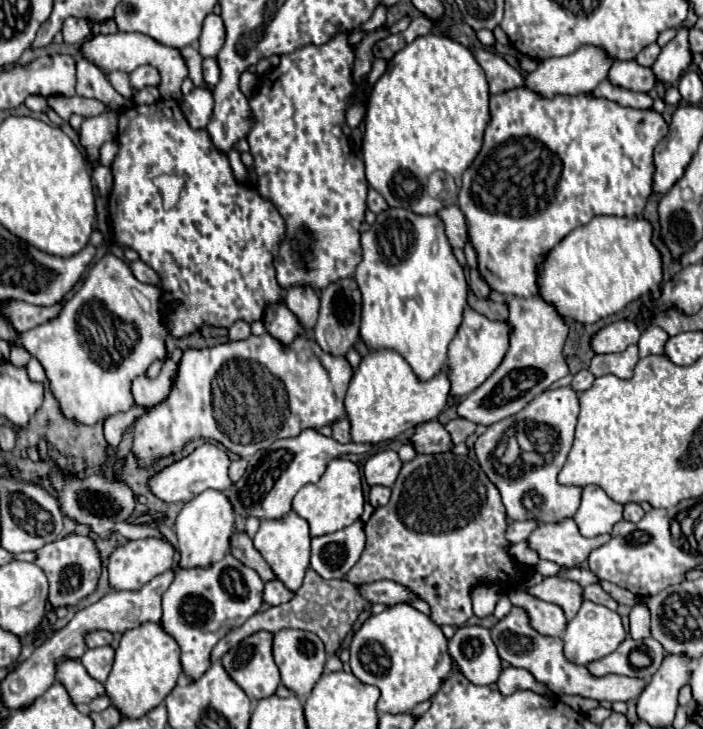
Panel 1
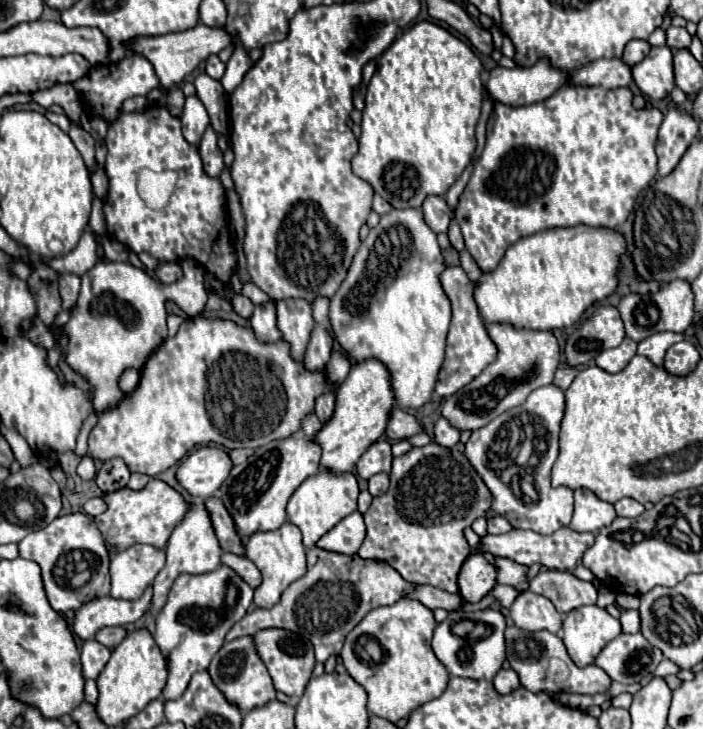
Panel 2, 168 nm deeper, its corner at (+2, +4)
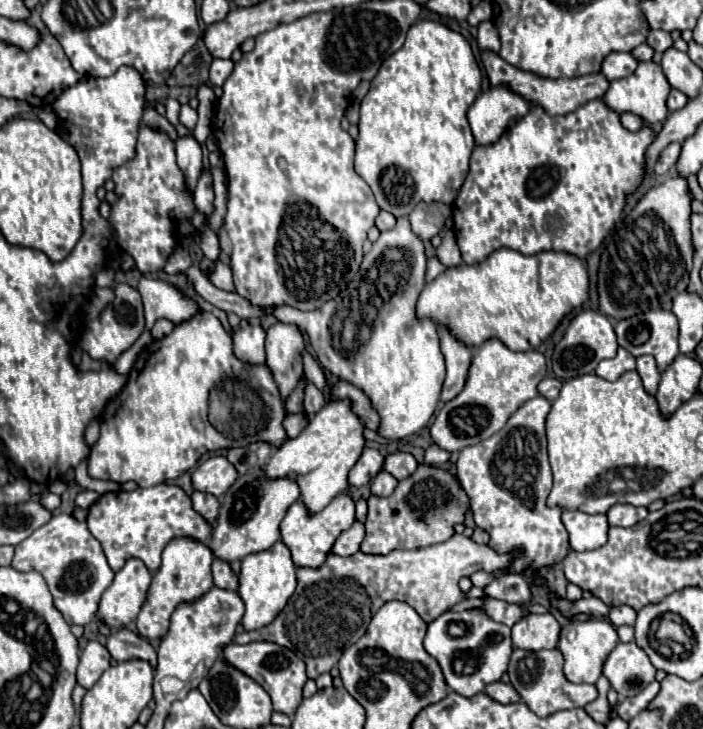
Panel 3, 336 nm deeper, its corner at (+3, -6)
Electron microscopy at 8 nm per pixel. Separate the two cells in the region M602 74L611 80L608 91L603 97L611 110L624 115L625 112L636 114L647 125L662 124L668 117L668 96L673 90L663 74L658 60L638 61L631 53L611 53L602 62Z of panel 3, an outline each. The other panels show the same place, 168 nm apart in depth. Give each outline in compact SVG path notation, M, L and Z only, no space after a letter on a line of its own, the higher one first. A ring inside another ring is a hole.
M611 53L602 62L602 74L608 80L619 80L631 76L638 66L638 59L631 53Z
M658 60L639 61L635 72L630 77L611 80L603 99L611 110L616 110L621 115L630 112L642 118L647 125L656 125L662 124L668 117L667 101L672 90Z

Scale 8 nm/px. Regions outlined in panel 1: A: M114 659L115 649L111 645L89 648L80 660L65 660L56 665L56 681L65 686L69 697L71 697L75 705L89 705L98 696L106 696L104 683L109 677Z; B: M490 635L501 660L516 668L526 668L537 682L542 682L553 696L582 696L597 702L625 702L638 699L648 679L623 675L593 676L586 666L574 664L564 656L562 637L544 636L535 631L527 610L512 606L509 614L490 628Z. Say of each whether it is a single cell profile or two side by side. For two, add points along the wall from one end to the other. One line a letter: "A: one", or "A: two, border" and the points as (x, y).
A: two, border (80, 660), (84, 669), (93, 678), (103, 683)
B: one

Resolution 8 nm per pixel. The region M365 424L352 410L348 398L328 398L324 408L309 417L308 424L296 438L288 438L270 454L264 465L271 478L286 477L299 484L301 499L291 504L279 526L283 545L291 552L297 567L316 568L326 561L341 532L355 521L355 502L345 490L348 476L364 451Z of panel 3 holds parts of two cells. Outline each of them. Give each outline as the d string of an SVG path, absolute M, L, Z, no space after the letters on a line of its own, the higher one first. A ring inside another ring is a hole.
M328 398L324 408L309 417L308 424L296 438L288 438L270 454L264 465L271 478L286 477L299 484L301 500L310 513L320 512L340 493L349 488L348 476L364 451L365 424L352 410L348 398Z
M345 493L336 496L320 512L310 513L303 504L303 500L291 504L279 526L279 533L283 545L291 552L291 561L297 567L316 568L326 561L328 553L331 553L332 545L338 539L341 532L345 532L355 521L355 502Z

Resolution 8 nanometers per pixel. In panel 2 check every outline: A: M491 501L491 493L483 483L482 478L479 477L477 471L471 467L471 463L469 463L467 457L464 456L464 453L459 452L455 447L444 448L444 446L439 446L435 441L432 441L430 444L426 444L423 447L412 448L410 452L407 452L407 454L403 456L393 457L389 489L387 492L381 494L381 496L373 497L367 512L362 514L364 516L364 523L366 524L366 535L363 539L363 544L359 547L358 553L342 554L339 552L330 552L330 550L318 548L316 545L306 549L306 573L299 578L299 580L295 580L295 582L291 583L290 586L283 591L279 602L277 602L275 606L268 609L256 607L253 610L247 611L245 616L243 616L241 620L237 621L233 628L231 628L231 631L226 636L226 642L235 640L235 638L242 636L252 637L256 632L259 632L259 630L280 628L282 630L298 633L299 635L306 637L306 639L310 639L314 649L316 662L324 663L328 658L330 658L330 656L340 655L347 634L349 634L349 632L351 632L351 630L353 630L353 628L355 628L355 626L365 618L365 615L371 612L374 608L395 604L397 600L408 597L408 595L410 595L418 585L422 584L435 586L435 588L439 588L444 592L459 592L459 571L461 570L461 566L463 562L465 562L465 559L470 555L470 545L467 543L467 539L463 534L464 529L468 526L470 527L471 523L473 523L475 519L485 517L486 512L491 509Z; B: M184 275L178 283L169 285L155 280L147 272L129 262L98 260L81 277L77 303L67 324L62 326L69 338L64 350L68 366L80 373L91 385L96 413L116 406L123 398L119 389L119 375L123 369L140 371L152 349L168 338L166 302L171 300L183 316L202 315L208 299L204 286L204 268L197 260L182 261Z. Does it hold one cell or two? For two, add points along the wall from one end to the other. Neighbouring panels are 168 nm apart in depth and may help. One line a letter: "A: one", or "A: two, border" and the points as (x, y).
A: two, border (358, 552), (365, 558), (385, 560), (404, 579), (418, 584)
B: one

